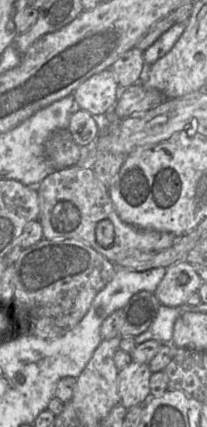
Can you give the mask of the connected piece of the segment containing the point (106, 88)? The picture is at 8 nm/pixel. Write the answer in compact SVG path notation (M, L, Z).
M111 69L91 76L72 93L75 107L101 115L109 112L118 100L121 87Z

